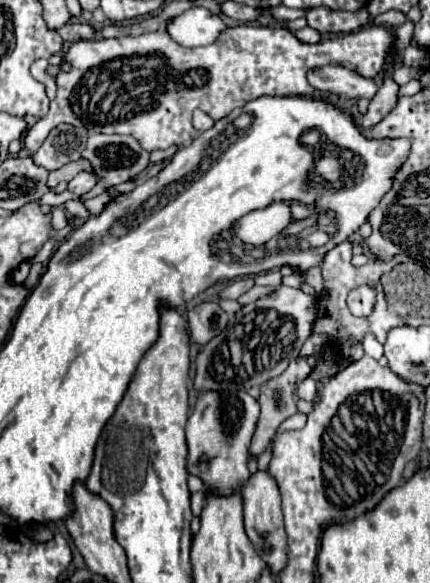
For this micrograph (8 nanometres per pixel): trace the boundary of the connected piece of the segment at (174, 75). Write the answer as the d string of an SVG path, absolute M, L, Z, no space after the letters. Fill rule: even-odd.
M375 24L317 44L301 44L285 26L229 26L217 42L197 48L179 46L163 30L141 36L79 40L69 46L61 60L61 64L71 64L69 72L61 64L47 68L47 74L57 82L57 96L51 100L47 116L25 130L23 150L37 152L47 134L61 122L91 126L101 134L129 134L149 152L167 150L171 144L185 146L197 136L191 122L193 110L199 108L213 120L221 120L233 108L265 94L311 96L315 90L309 86L305 72L325 64L345 66L365 78L375 78L385 68L385 60L401 62L393 42L395 28ZM161 74L169 76L165 84L159 84Z

